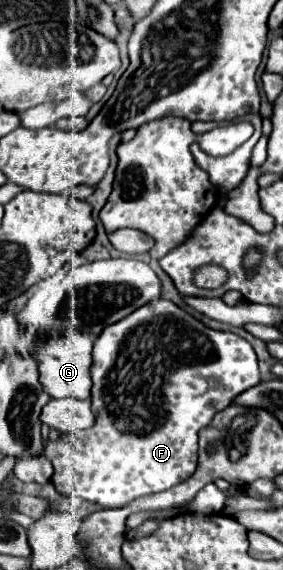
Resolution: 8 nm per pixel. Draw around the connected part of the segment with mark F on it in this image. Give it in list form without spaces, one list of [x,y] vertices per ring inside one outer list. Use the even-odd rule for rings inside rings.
[[[157,298],[151,304],[145,304],[143,308],[137,308],[131,316],[107,326],[101,332],[101,336],[95,340],[95,348],[93,348],[91,378],[93,378],[91,408],[95,412],[95,424],[91,428],[87,428],[87,432],[65,432],[65,434],[61,434],[59,440],[55,440],[55,442],[49,440],[43,454],[47,454],[47,458],[53,462],[55,472],[53,472],[51,482],[55,484],[57,492],[61,492],[65,496],[79,496],[87,502],[99,504],[101,508],[119,508],[119,506],[129,504],[131,500],[135,500],[139,496],[155,494],[155,492],[167,490],[167,488],[187,480],[197,468],[197,432],[203,426],[207,426],[217,412],[227,408],[237,394],[241,394],[247,388],[261,382],[259,368],[257,368],[257,358],[255,358],[255,352],[253,352],[253,348],[247,340],[243,340],[241,336],[231,334],[231,332],[215,332],[215,330],[203,326],[193,316],[189,316],[187,312],[183,312],[179,306],[175,306],[171,300],[165,300],[165,298]]]

